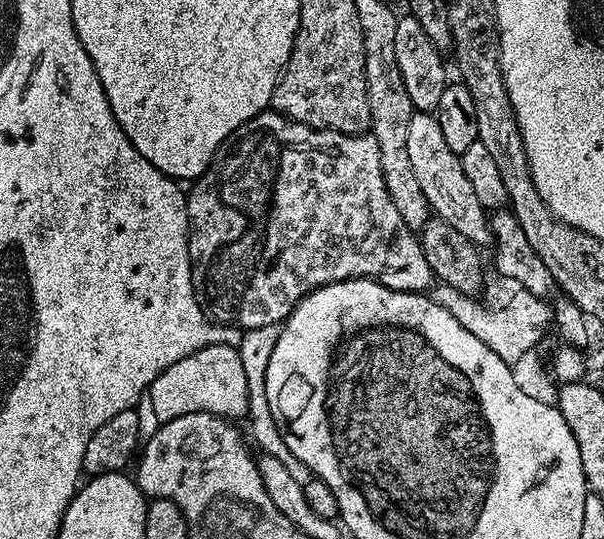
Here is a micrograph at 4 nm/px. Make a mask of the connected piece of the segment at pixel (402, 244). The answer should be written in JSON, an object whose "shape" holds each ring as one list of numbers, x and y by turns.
{"shape":[[265,112,245,122,232,135,227,150,215,163,214,172,209,172,199,179,193,185,196,187,193,188,192,194,190,190,187,195,190,223,188,251,192,257,195,273,198,275,198,286,202,291,203,301,217,323,235,324,248,332,260,330,263,326,272,326,275,322,283,323,293,308,300,303,301,298,317,290,319,286,326,286,329,282,344,282,347,278,400,274,399,289,409,292,427,291,429,289,427,286,434,282,434,275,424,255,421,239,417,235,416,238,412,235,415,234,413,227,401,221,398,208,395,207,394,200,388,191,379,144,372,136,353,136,339,134,333,130,315,130,300,122,294,122,291,118,285,118,279,112]]}

